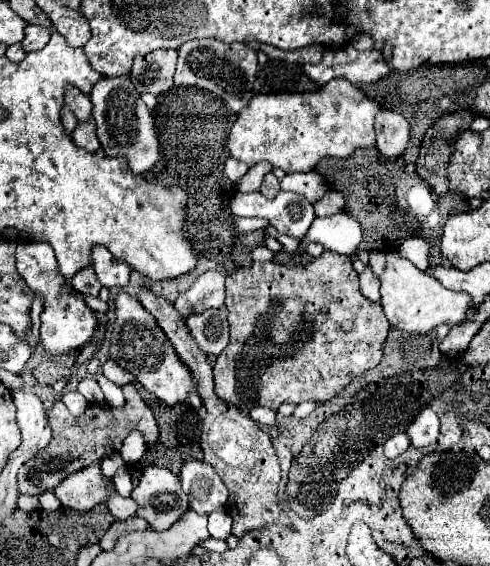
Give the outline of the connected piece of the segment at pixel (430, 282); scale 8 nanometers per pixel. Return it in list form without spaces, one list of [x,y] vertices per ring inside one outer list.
[[[387,253],[387,267],[381,275],[381,305],[391,327],[409,333],[429,333],[443,323],[455,327],[459,321],[465,321],[471,313],[473,299],[467,297],[467,293],[445,289],[435,277],[419,271],[409,259]]]

